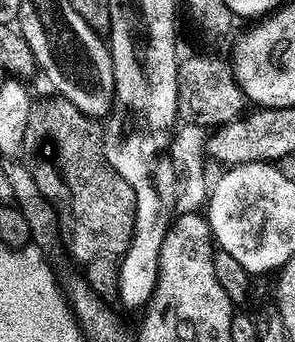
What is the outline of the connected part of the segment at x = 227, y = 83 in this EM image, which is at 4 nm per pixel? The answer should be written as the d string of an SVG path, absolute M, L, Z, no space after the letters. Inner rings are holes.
M189 56L177 66L179 86L175 95L179 98L178 117L184 123L197 124L206 130L213 130L218 125L229 124L246 111L247 97L245 89L233 72L233 65L228 59L220 60L217 56Z

